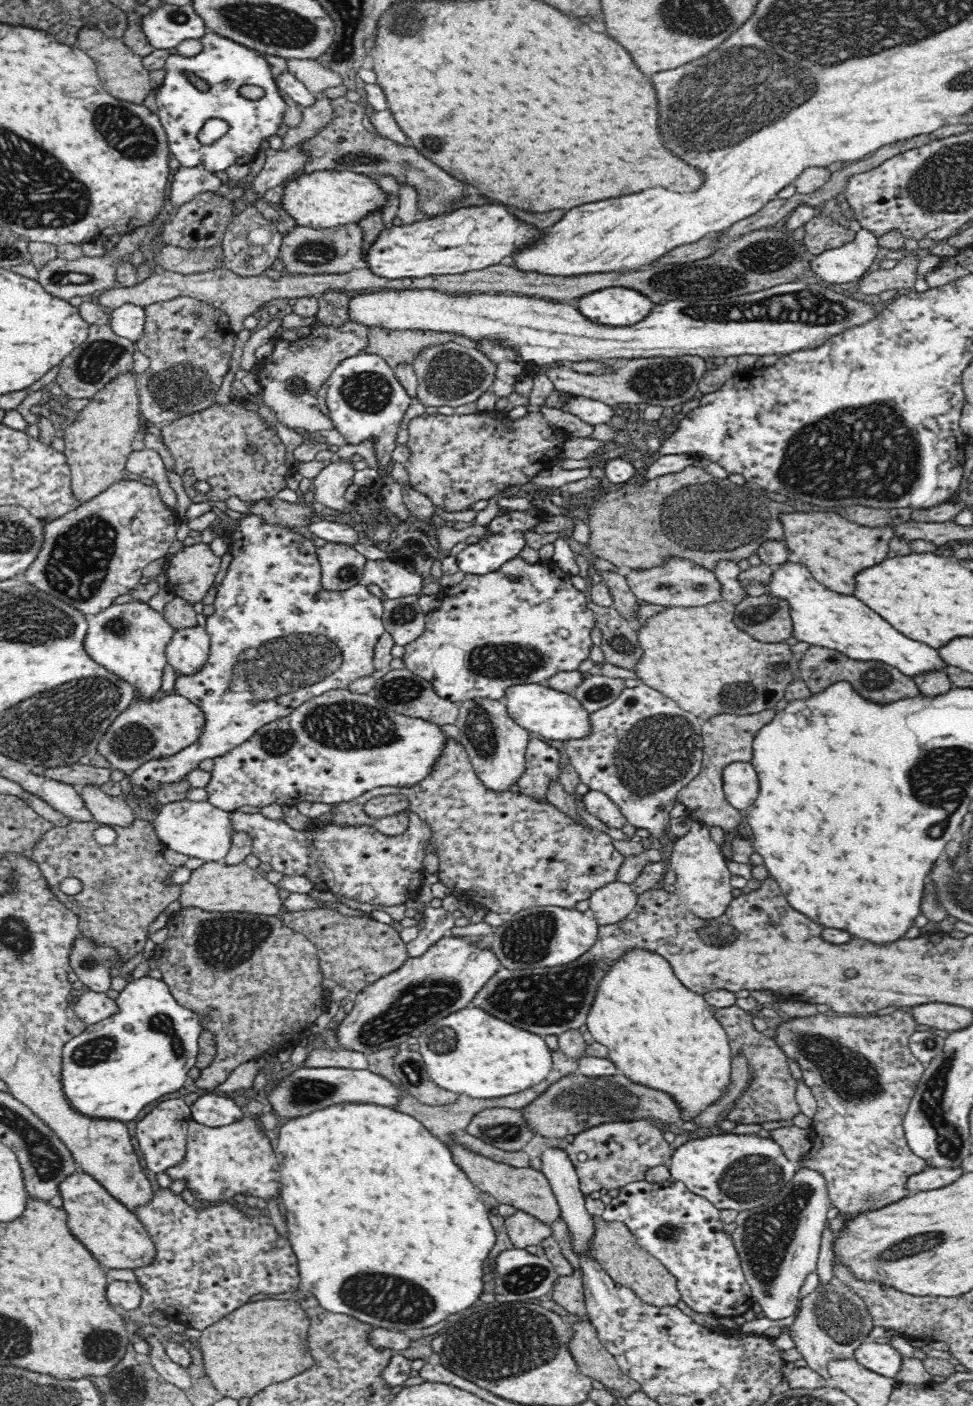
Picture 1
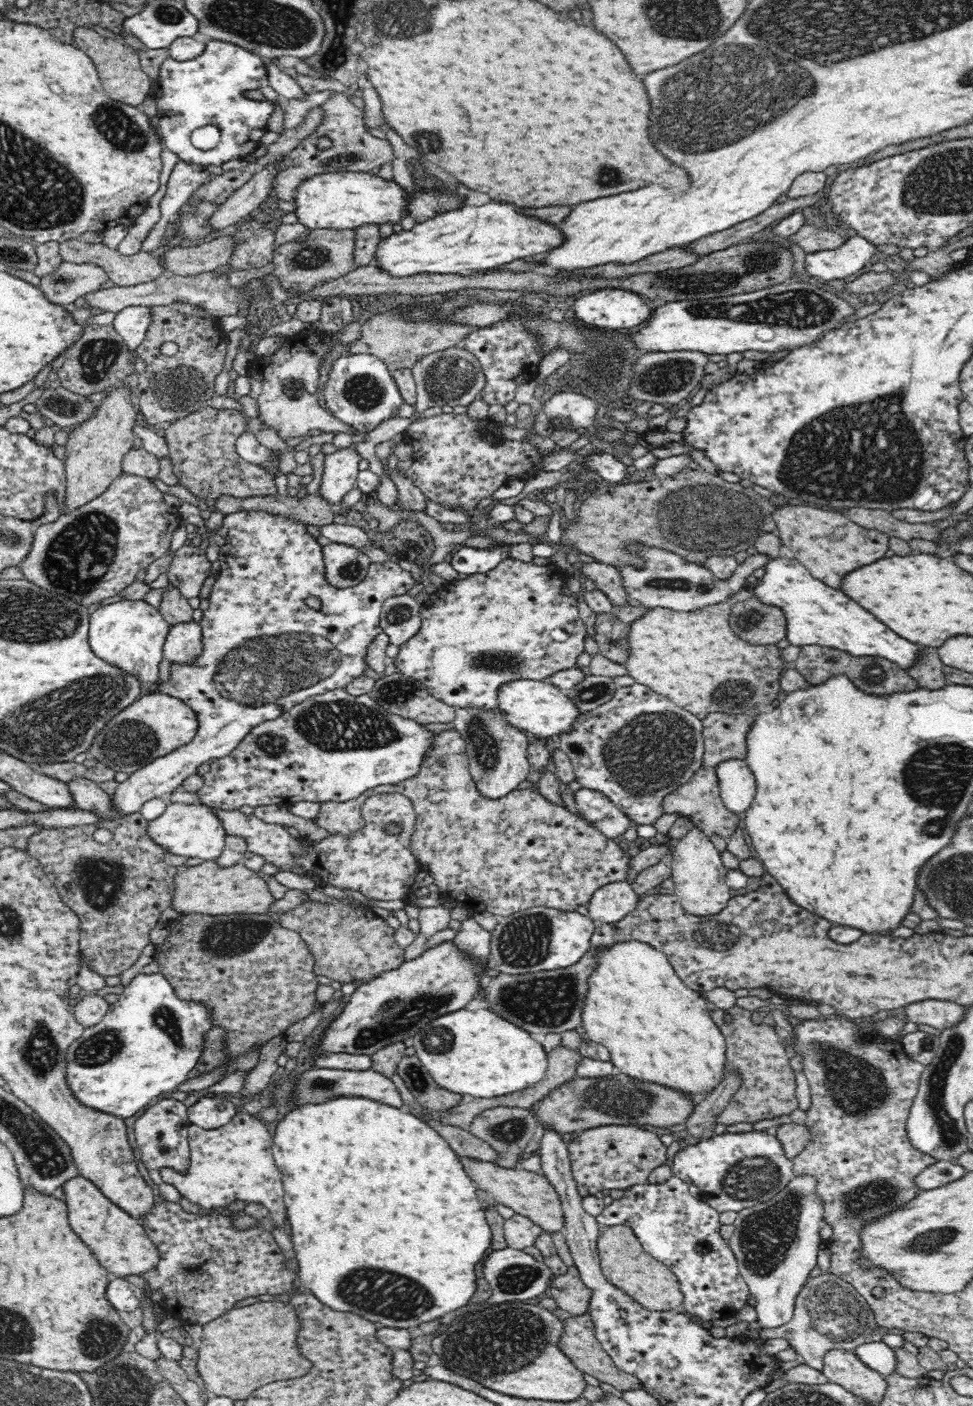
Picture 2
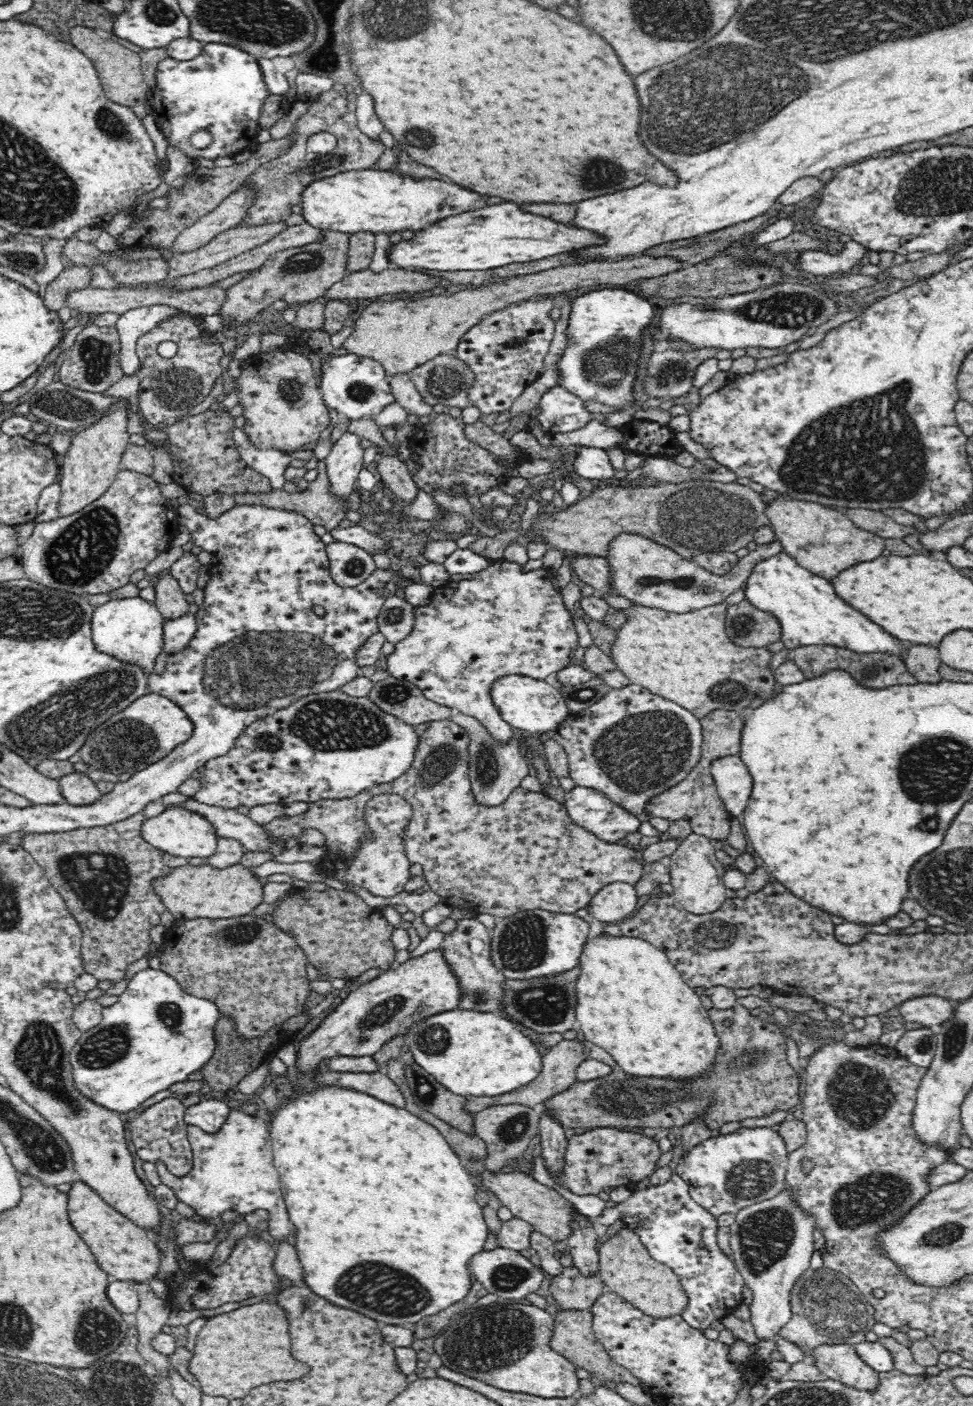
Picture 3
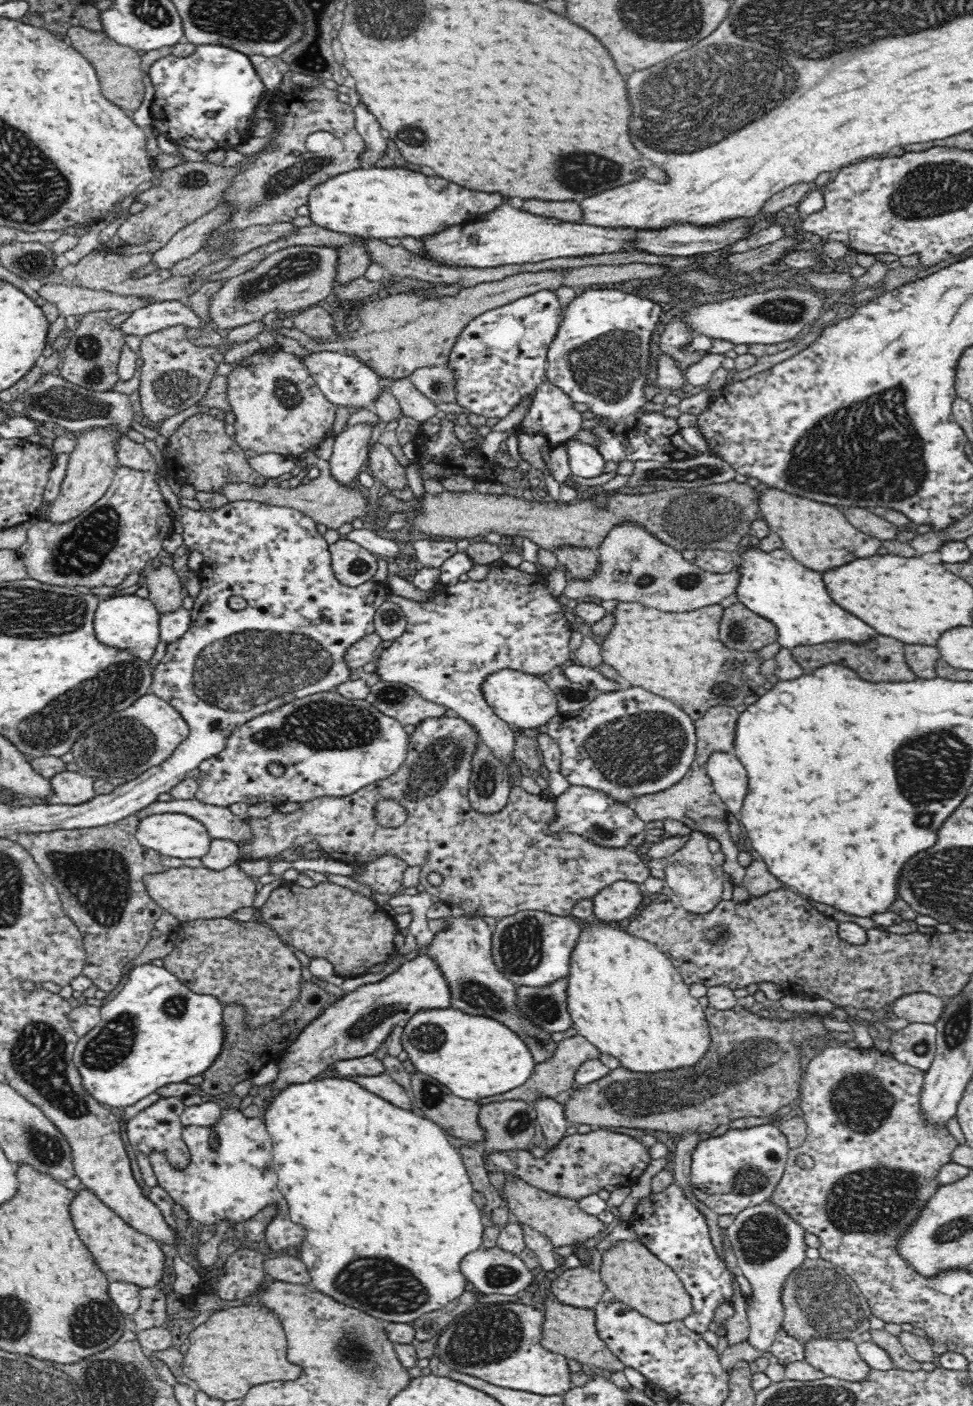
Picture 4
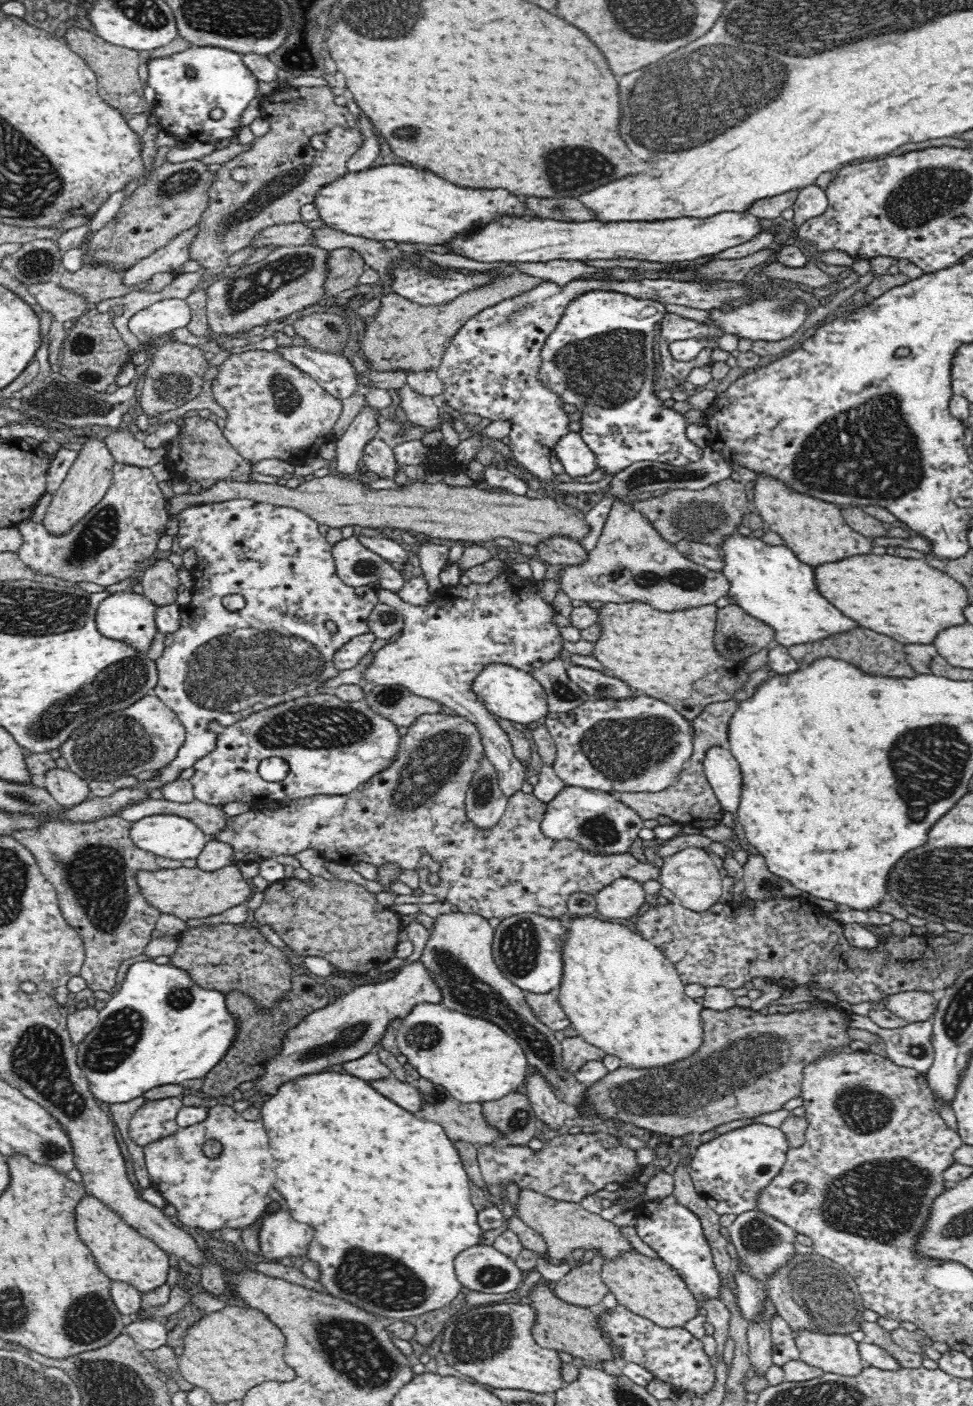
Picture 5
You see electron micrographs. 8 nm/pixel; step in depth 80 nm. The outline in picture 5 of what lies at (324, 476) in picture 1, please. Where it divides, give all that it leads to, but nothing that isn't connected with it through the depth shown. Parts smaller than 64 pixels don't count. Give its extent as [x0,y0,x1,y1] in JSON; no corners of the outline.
[333,402,382,475]

